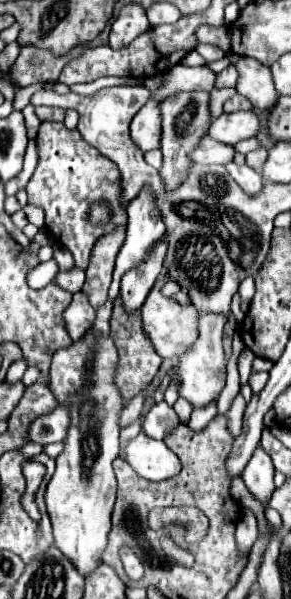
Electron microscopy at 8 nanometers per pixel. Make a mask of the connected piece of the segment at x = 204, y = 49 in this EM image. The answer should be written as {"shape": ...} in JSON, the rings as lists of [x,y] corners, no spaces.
{"shape":[[[199,44],[197,48],[195,48],[203,58],[205,58],[205,62],[213,62],[213,60],[221,60],[223,56],[227,56],[219,46],[213,46],[213,44]]]}

